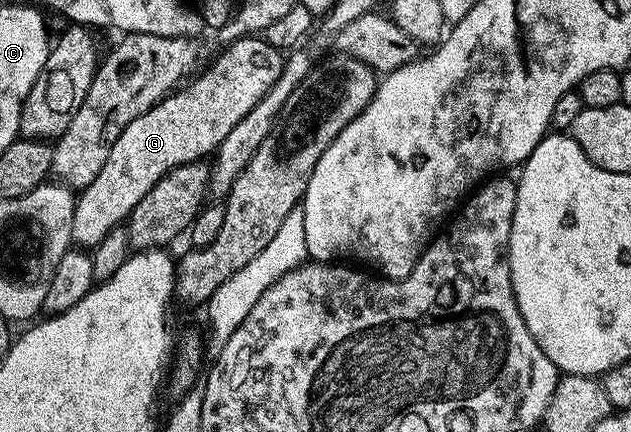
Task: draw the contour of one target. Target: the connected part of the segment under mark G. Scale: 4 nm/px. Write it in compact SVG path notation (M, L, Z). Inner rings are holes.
M265 37L238 38L223 50L206 74L191 86L183 85L167 94L120 132L108 160L104 160L104 168L92 184L80 191L74 203L72 239L79 247L96 247L112 228L123 225L132 208L172 168L213 155L228 132L269 92L282 70L280 51L266 43Z

